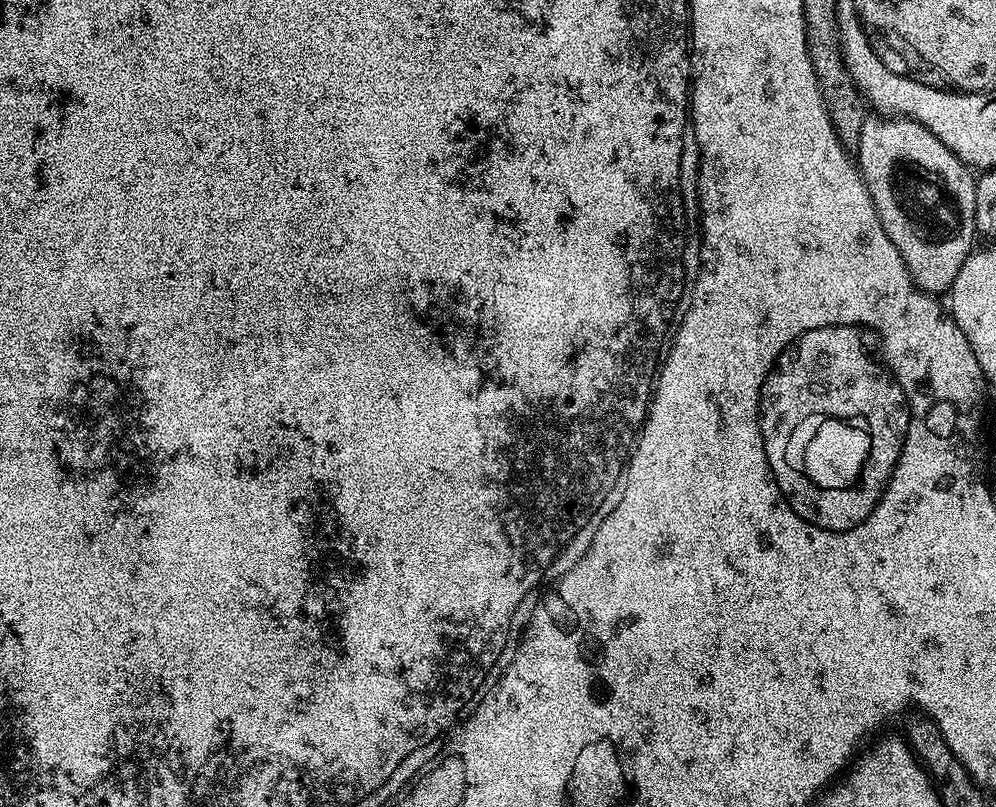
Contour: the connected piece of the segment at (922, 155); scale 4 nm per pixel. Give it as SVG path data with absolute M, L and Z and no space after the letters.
M872 114L865 119L854 159L874 202L874 210L878 210L882 228L890 234L890 242L898 246L912 281L924 292L947 293L954 278L958 278L958 270L962 270L962 262L966 262L977 243L975 240L978 240L974 222L976 176L973 169L963 164L950 146L938 142L938 138L934 138L934 134L930 134L930 130L926 130L926 126L917 120L884 114Z

